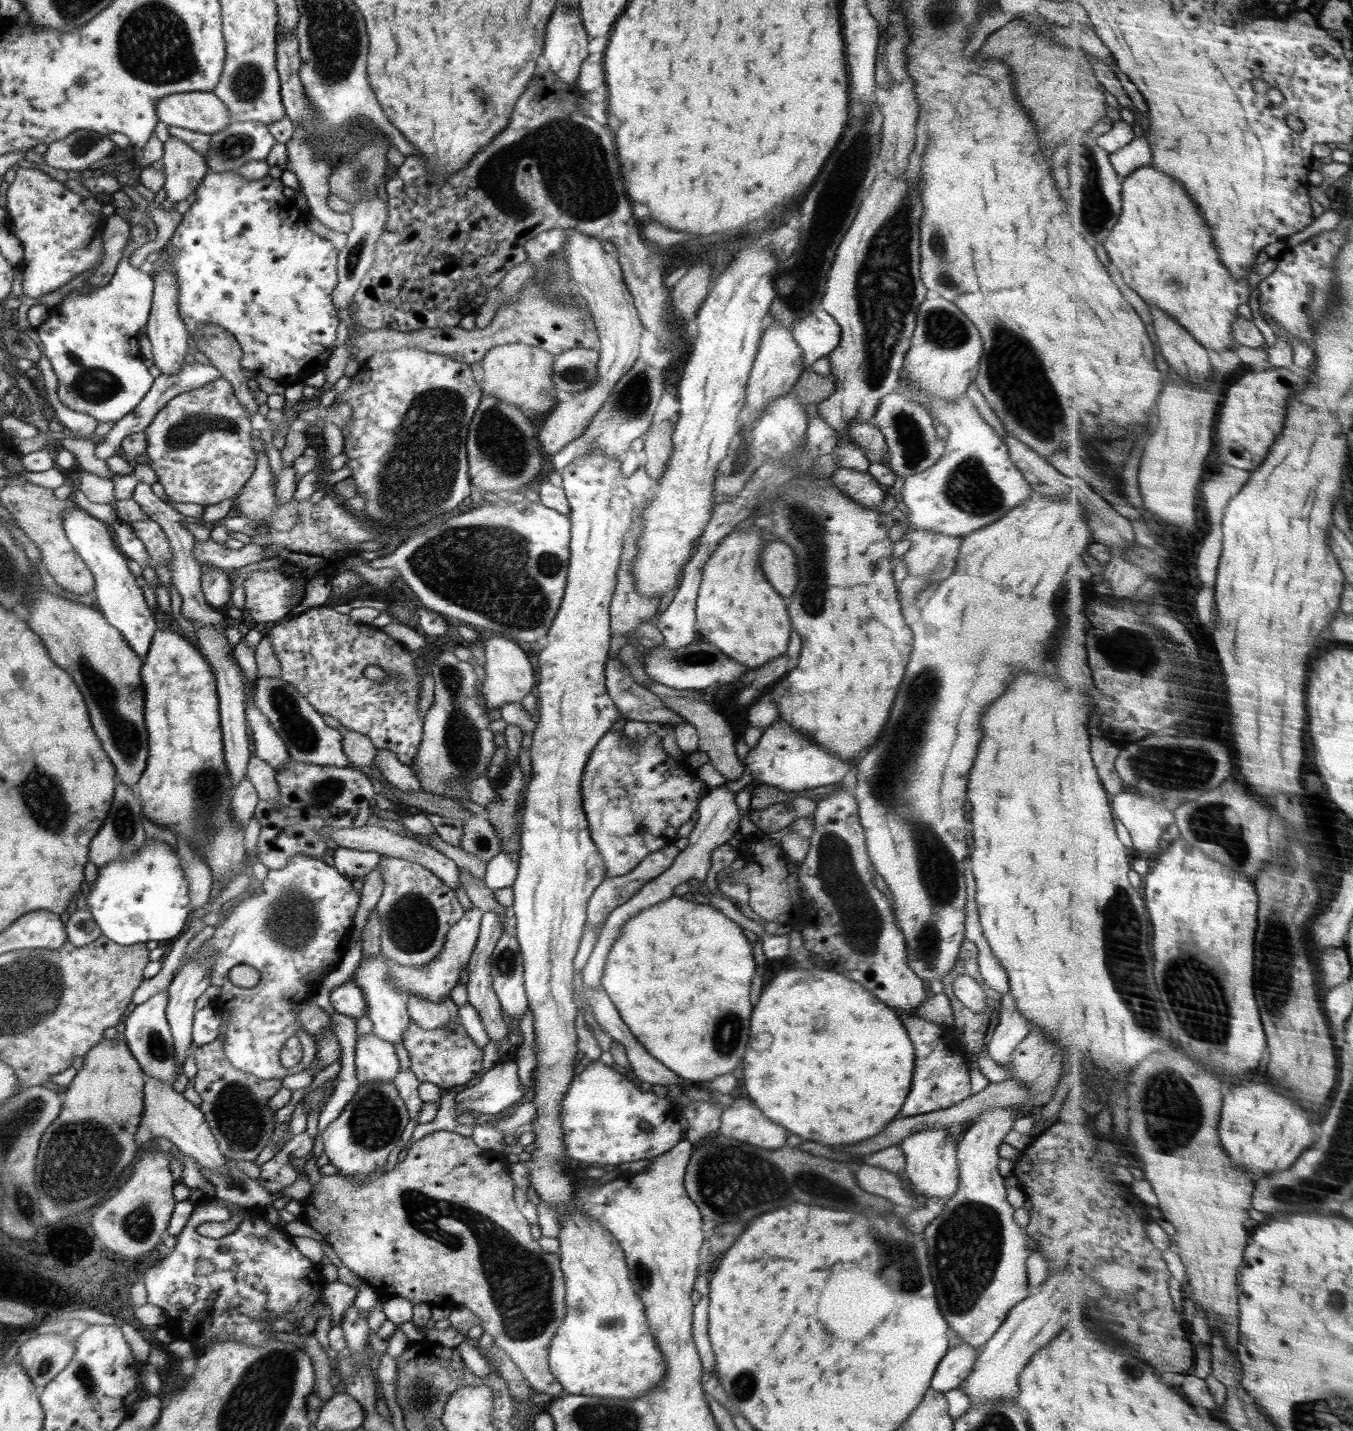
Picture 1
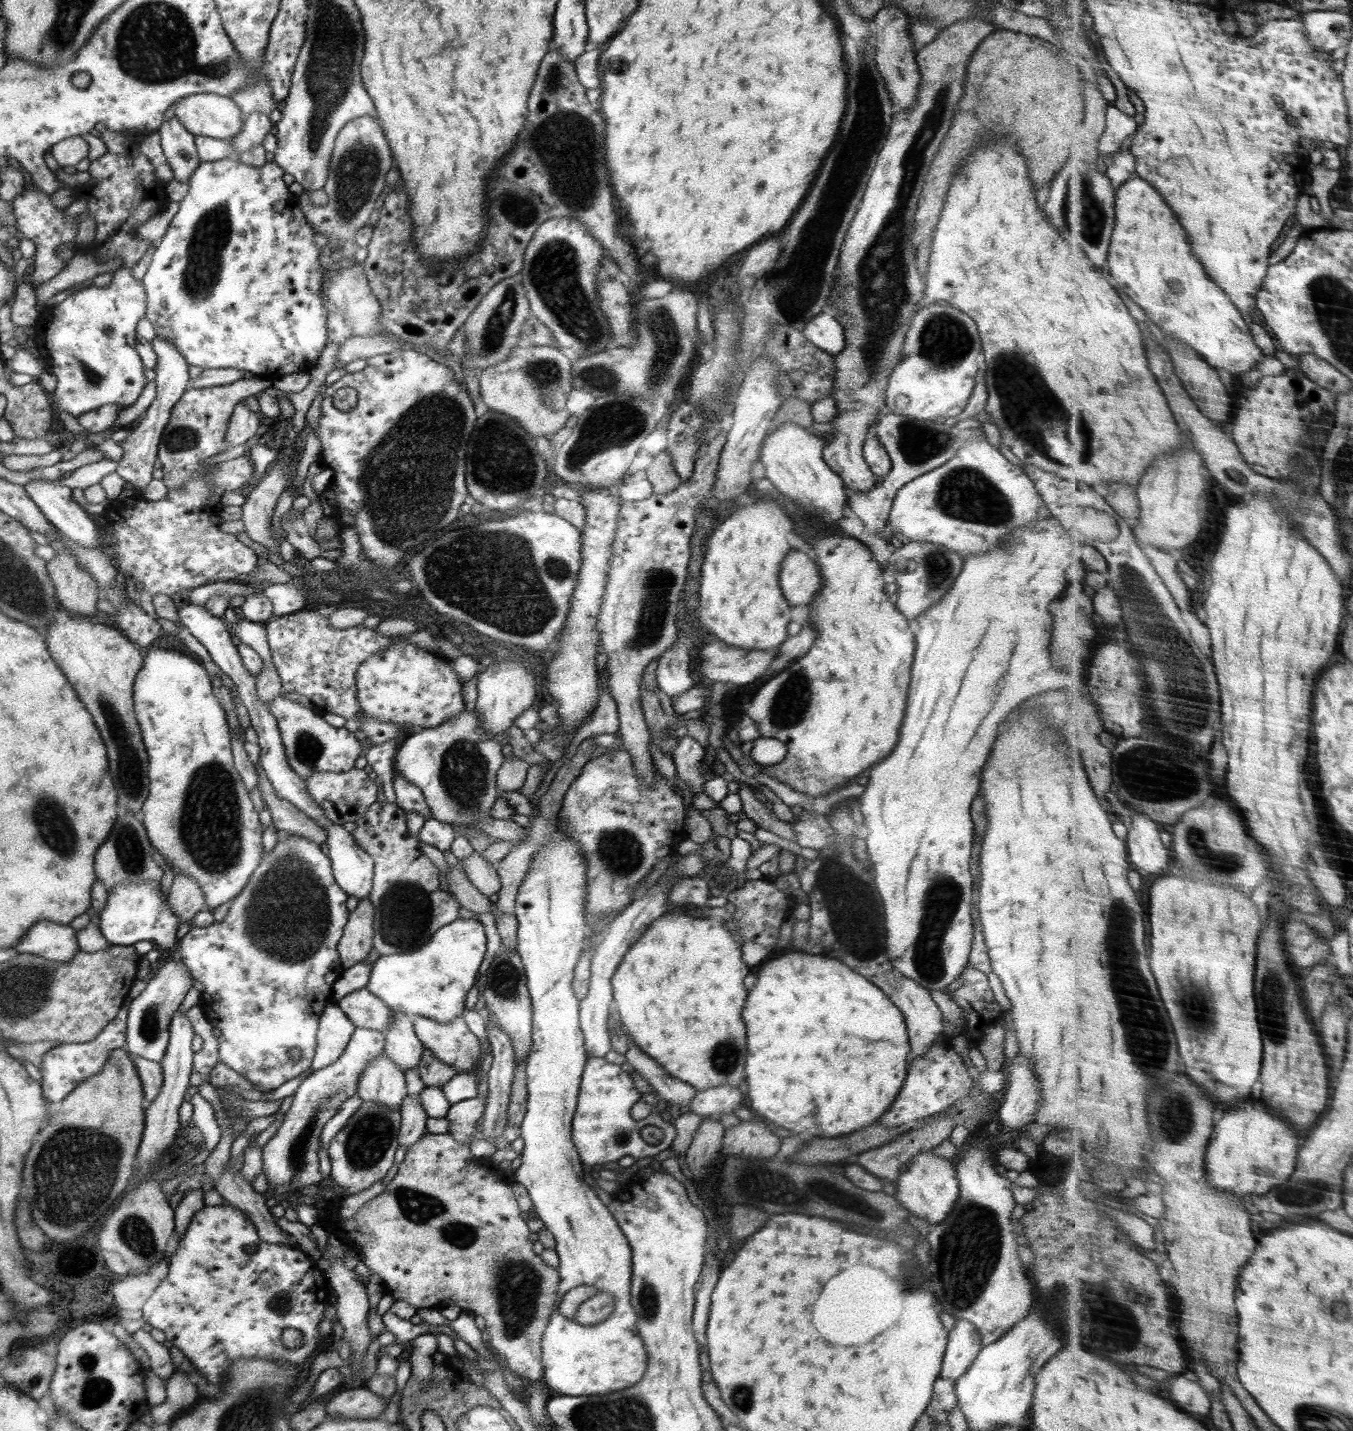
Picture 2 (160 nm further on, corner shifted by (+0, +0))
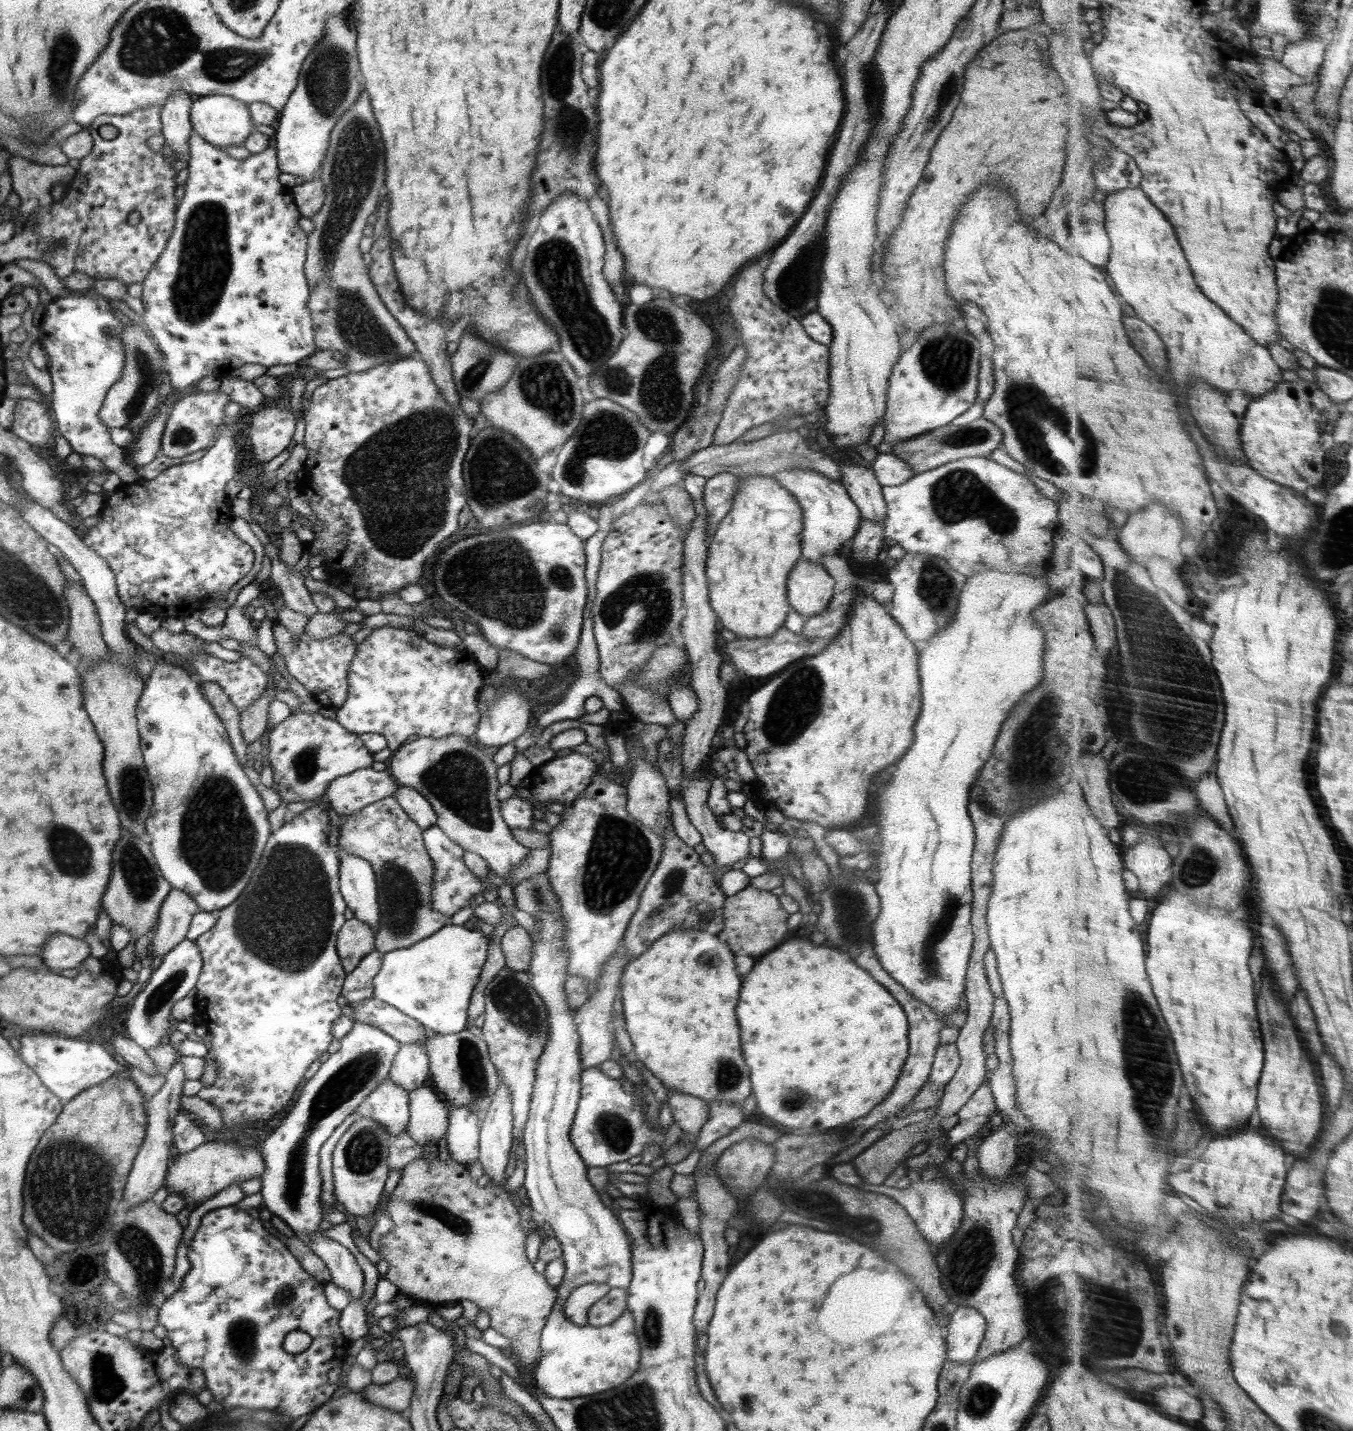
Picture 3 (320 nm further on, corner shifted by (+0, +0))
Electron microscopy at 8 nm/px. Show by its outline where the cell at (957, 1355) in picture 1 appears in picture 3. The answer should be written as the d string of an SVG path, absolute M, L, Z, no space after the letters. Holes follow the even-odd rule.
M952 1308L945 1327L947 1360L956 1364L973 1363L984 1339L986 1319L974 1308Z

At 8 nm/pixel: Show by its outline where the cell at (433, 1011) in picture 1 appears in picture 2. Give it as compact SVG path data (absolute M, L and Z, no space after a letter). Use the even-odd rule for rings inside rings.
M418 1016L415 1033L425 1048L458 1074L473 1070L479 1062L481 1040L470 1032L461 1016L448 1024Z

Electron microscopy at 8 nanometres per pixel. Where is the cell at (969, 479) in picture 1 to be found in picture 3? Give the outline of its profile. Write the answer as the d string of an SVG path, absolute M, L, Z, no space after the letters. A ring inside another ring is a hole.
M968 456L960 460L953 460L949 463L944 463L938 468L932 468L926 472L916 473L912 478L898 486L883 486L882 487L884 502L886 502L886 519L884 520L884 536L886 539L892 539L895 544L902 546L907 552L916 554L931 554L939 556L948 562L948 564L960 574L970 577L978 574L978 572L986 572L986 570L998 570L998 572L1018 572L1018 574L1038 574L1038 568L1032 566L1042 566L1047 560L1056 561L1059 558L1057 554L1057 545L1054 540L1055 527L1059 524L1058 504L1054 497L1046 497L1042 495L1036 488L1034 483L1024 477L1020 473L1016 473L1008 467L1004 467L989 457L984 456Z

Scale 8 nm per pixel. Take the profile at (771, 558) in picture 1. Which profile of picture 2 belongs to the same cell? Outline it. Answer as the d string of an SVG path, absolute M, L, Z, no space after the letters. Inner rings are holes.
M792 550L784 557L779 572L779 583L784 598L791 607L808 606L820 590L818 567L810 555Z

